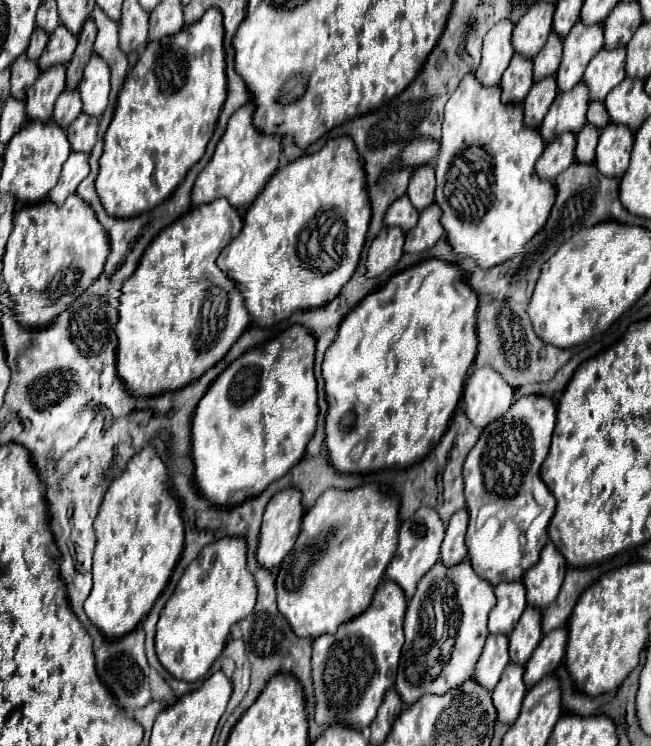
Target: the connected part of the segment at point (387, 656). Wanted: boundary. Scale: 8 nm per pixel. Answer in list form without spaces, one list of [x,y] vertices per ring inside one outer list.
[[[383,579],[373,603],[361,617],[347,621],[335,635],[321,635],[313,641],[313,685],[315,685],[315,721],[319,725],[349,725],[365,729],[373,723],[385,691],[395,683],[395,673],[403,647],[403,621],[407,599],[403,589]]]

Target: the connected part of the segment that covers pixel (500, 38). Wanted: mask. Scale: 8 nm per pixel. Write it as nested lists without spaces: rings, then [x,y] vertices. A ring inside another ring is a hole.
[[[505,19],[499,21],[495,27],[491,27],[483,37],[483,59],[475,75],[487,87],[499,85],[501,75],[515,53],[511,45],[511,33],[513,33],[513,23]]]

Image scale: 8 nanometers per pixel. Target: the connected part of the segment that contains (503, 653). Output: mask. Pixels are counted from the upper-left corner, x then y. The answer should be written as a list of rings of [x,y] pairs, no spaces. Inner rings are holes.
[[[489,635],[483,655],[475,667],[475,679],[485,685],[485,689],[493,691],[497,685],[505,665],[509,663],[509,639],[507,635]]]

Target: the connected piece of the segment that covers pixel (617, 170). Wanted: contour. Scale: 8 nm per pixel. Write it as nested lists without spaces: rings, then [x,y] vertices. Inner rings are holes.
[[[609,123],[605,129],[601,129],[595,155],[597,169],[601,169],[601,173],[605,173],[607,177],[621,179],[625,169],[629,167],[631,147],[633,147],[633,131],[625,125]]]

